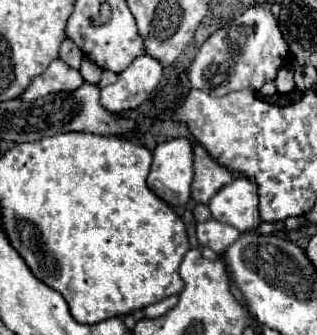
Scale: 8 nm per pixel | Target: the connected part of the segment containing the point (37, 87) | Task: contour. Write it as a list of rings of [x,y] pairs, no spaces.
[[[54,60],[44,74],[40,74],[32,80],[32,84],[18,96],[18,100],[34,102],[34,100],[44,98],[46,94],[52,94],[52,92],[76,90],[82,82],[84,80],[78,70],[66,66],[62,60]]]

